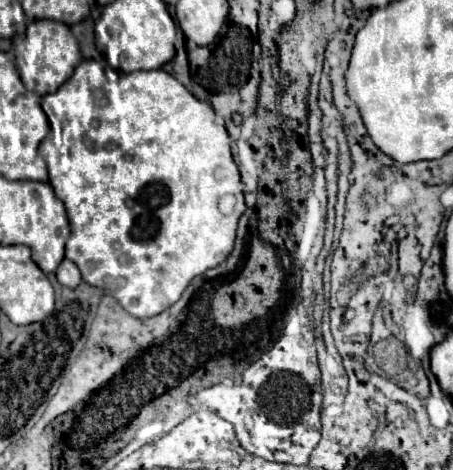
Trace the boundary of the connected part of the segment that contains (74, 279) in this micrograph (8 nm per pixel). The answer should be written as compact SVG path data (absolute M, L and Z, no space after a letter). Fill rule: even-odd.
M63 260L57 268L57 280L67 286L67 288L75 288L81 284L81 274L79 274L79 268L71 262L71 260Z

